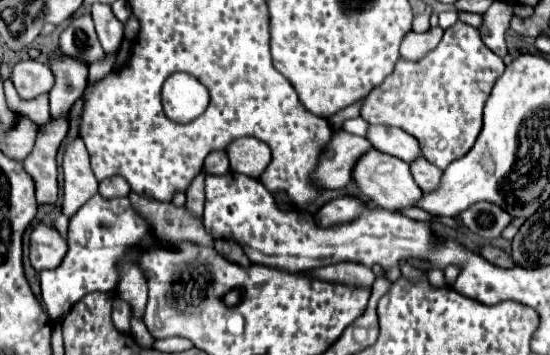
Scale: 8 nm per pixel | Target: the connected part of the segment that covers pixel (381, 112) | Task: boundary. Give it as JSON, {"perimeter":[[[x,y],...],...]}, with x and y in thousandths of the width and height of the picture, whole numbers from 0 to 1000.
{"perimeter":[[[831,56],[809,85],[798,130],[765,175],[740,175],[733,163],[722,175],[715,208],[664,276],[656,332],[671,349],[718,355],[755,383],[769,439],[809,479],[864,406],[878,355],[878,293],[915,197],[915,169],[882,130],[871,85]]]}

